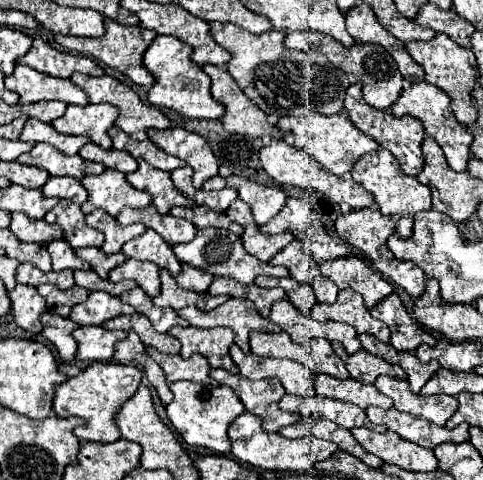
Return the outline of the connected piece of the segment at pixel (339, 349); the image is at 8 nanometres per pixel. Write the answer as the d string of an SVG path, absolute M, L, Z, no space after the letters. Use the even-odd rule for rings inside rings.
M339 342L331 344L335 354L345 362L345 368L349 370L351 378L363 382L363 384L373 384L377 380L377 376L391 376L391 378L405 378L403 368L399 368L397 364L387 364L385 360L367 354L365 350L359 350L355 354L347 354L345 348Z

